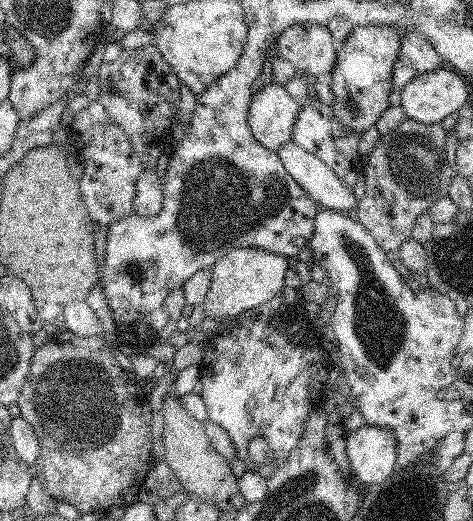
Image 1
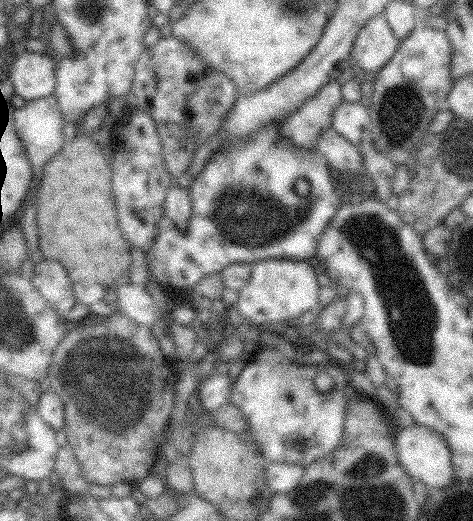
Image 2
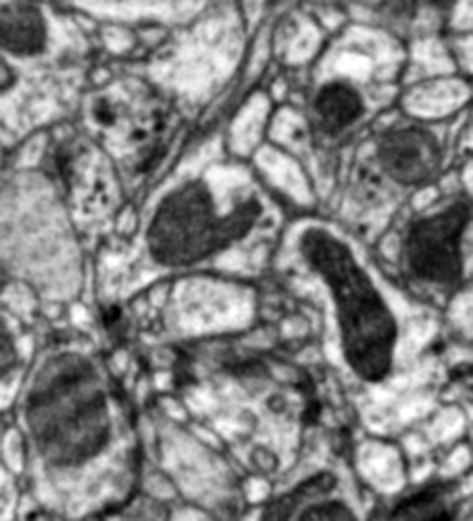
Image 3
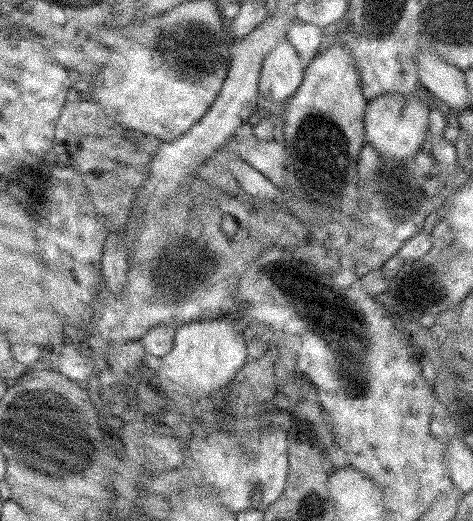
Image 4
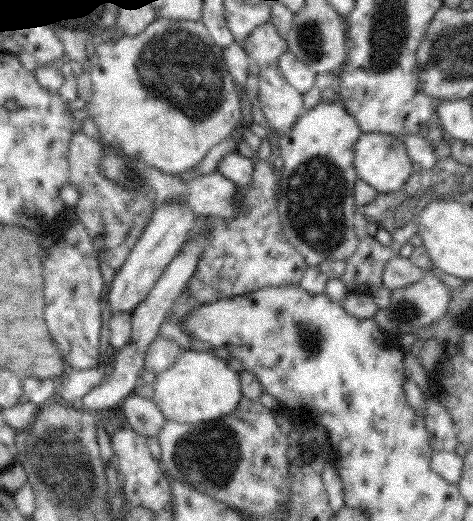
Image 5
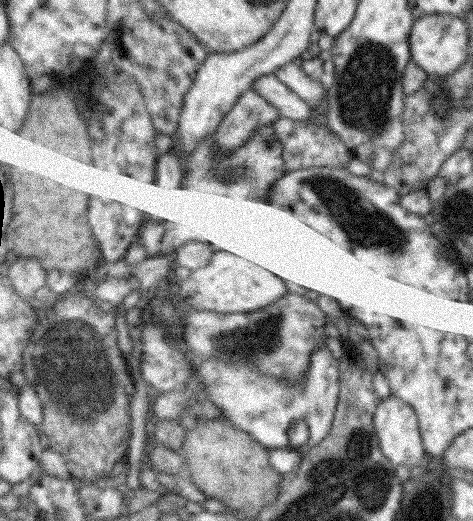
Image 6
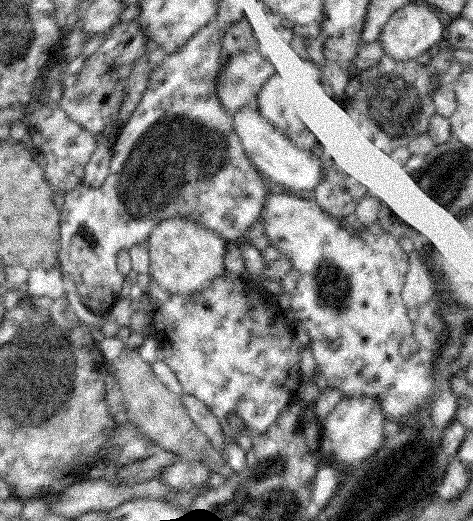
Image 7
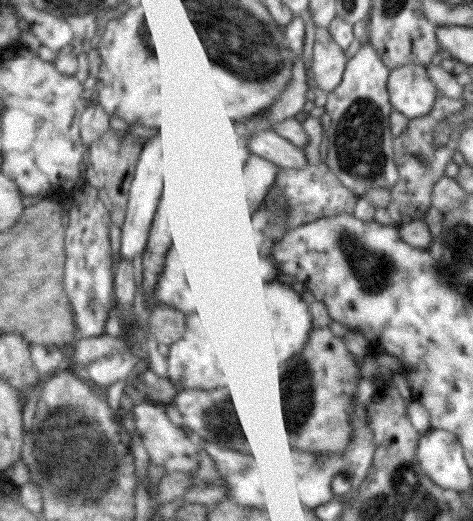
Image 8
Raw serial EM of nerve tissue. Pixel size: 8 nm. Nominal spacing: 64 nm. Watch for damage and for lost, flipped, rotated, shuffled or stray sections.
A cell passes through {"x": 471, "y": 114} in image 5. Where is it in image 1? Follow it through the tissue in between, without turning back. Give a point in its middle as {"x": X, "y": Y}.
{"x": 232, "y": 192}

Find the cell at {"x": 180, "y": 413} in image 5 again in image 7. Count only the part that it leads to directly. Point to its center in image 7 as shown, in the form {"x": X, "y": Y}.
{"x": 180, "y": 255}

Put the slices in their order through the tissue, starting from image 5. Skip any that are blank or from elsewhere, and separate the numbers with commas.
5, 8, 6, 4, 2, 3, 1, 7

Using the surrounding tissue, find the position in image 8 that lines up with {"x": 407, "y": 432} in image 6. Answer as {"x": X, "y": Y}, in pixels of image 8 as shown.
{"x": 457, "y": 455}

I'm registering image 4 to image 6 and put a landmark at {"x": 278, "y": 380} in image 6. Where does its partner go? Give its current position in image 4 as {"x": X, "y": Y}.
{"x": 237, "y": 458}

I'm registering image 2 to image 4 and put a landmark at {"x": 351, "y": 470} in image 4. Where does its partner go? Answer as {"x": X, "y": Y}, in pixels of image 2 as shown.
{"x": 414, "y": 428}

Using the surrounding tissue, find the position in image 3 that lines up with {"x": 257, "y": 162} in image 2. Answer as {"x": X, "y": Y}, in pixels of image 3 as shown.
{"x": 196, "y": 182}

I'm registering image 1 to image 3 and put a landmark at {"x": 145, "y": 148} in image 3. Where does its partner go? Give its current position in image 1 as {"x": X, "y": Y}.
{"x": 155, "y": 122}

